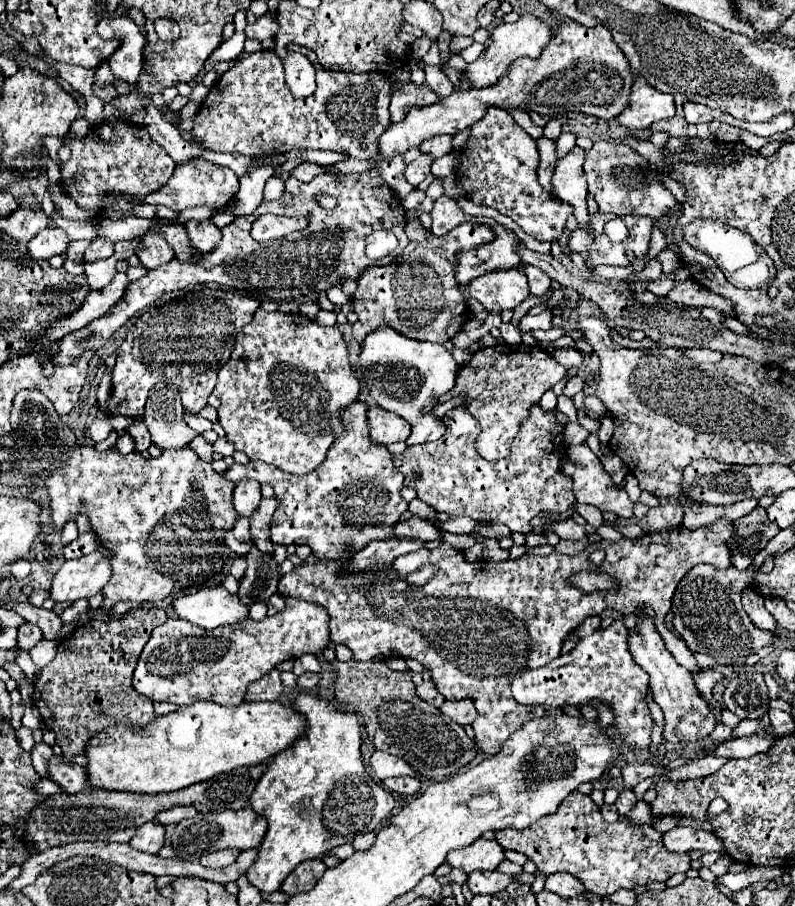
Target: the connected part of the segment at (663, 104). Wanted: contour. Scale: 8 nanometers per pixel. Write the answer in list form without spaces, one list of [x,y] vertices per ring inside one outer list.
[[[635,77],[629,105],[617,121],[629,129],[649,129],[655,121],[671,119],[675,115],[673,95],[661,93],[647,85],[643,77]]]

